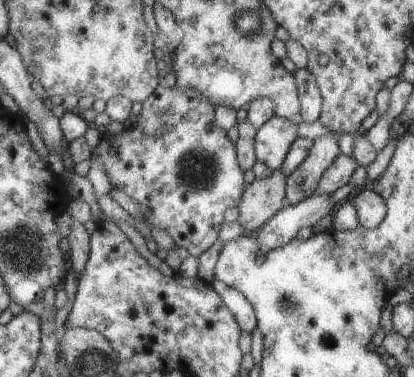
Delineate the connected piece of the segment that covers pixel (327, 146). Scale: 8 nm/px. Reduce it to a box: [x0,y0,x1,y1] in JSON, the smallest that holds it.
[285,135,339,205]

